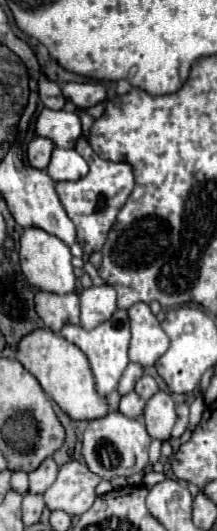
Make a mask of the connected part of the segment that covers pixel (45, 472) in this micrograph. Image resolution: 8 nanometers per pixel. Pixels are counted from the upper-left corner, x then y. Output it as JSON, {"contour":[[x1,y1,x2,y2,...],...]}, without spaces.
{"contour":[[45,458,41,466,33,472,29,472,29,492,31,494,43,494,57,478,57,464,53,458]]}

